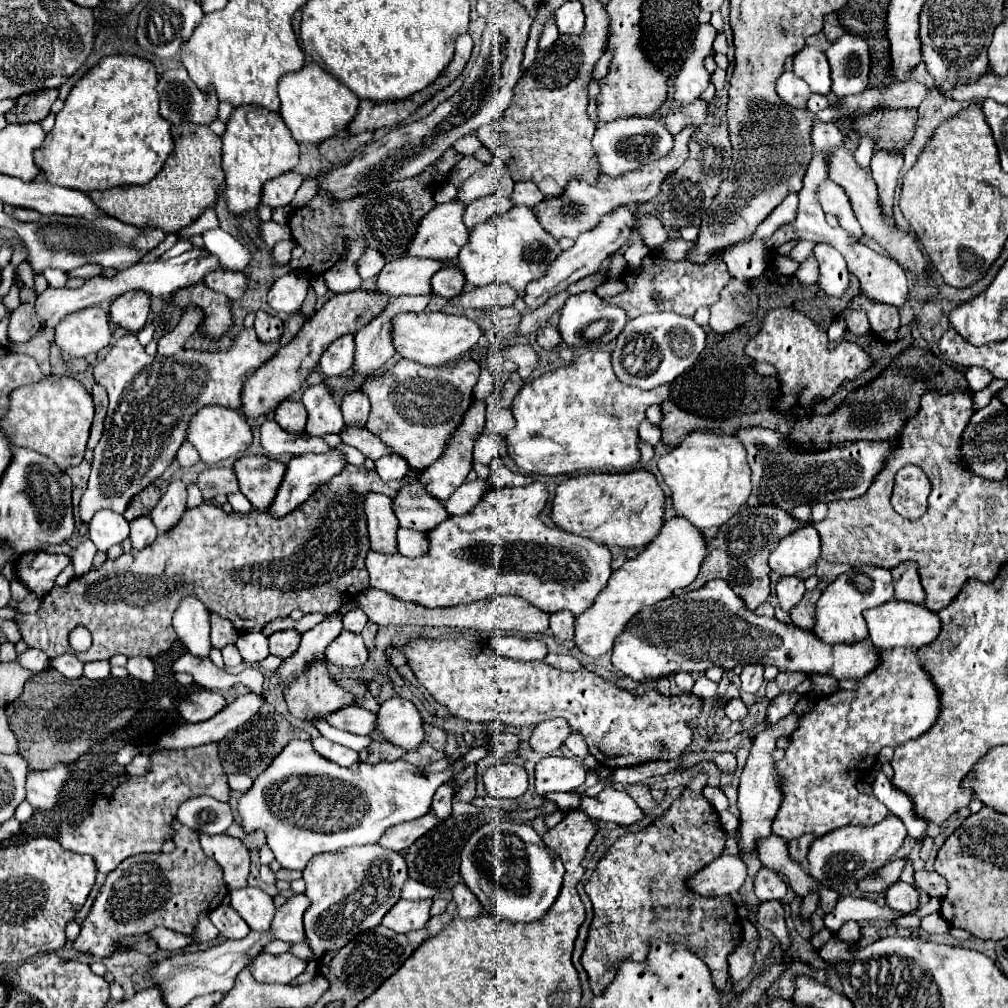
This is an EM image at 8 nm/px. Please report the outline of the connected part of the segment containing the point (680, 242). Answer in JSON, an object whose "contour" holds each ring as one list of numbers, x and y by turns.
{"contour":[[668,239,656,253,672,259,672,261,682,261,688,257,688,253,692,251,692,245,696,245,694,241,684,241,684,239]]}

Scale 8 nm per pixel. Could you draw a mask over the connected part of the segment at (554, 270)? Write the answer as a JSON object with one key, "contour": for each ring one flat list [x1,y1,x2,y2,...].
{"contour":[[620,207,616,209,614,213,610,213,608,217,604,217,604,221,600,221,598,227,594,227,592,231,586,231,586,233,580,233,580,237,576,239,574,247,564,251,546,271,546,275,542,279,536,279,532,281,526,291,524,291,524,301,530,309,538,309,540,305,544,305,550,297,558,295,560,291,568,289,572,283,580,281,582,277,588,277,592,273,596,273,602,263,608,259,610,253,614,253,616,249,620,249,624,243,628,243,628,239,632,237,632,231,630,231,630,225,632,225,632,211,628,207]]}

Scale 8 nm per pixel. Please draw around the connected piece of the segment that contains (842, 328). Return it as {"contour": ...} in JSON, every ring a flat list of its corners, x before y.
{"contour":[[840,315,832,325,830,325,830,329,827,330,827,335,830,335,830,339,836,339,836,341,840,341,842,337,844,337,844,333,846,333,846,325,844,325,844,315]]}

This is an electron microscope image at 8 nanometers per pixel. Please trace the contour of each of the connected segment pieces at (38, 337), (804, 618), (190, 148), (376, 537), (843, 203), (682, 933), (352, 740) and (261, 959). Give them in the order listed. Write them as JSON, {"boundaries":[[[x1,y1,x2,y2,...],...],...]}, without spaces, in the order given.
{"boundaries":[[[42,329,38,331,27,343,16,343,10,347,14,353,24,353,30,355,38,361,38,367,42,369,44,375,50,375,50,343,52,343,54,331,52,329]],[[810,589,810,591,804,593,804,597,800,599,800,603,792,607,790,617,792,617,792,623,794,623,796,627,808,629,808,631,812,629,812,625,814,625,814,605,816,605,816,601,820,599,820,595,822,595,822,591]],[[180,123,174,127,174,151,170,153,170,157,164,163,164,169,146,185,122,185,122,187,114,187,108,191,92,191,88,193,90,199,100,205,100,209,104,209,108,215,134,225,134,227,162,227,168,233,180,231,182,227,192,225,218,197,218,189,224,183,224,171,220,165,220,149,222,149,222,141,216,133,212,133,208,127,204,125,196,125,196,123]],[[368,493,368,497,364,497,364,513,370,533,370,547,374,551,394,553,398,523,392,513,392,499,382,493]],[[824,181,818,189,818,201,820,201,824,213,834,215,846,231,850,231,854,237,862,237,862,227,856,221,852,207,850,207,850,201,848,201,842,187,838,187,832,181]],[[706,773,694,775,680,799,664,815,646,829,616,839,586,883,594,919,582,953,582,965,588,971,594,995,604,993,622,961,644,961,650,941,656,939,680,943,694,951,710,967,716,987,724,989,728,981,726,955,736,947,734,939,742,931,740,917,728,897,700,901,698,895,688,895,686,891,686,879,720,857,726,843,720,817,702,795,706,785]],[[322,717,312,719,312,725,314,725,326,739,330,739,330,741,334,741,334,743,340,743,340,745,344,745,344,747,350,747,350,749,354,749,354,751,360,751,360,749,364,749,366,745,372,743,370,737,352,735,352,733,348,733,348,731,340,731,340,729,330,727,330,725,326,723,326,719,322,719]],[[260,953,252,963,252,977,258,983,290,983,304,971,306,971,306,961,290,953,282,955]]]}

